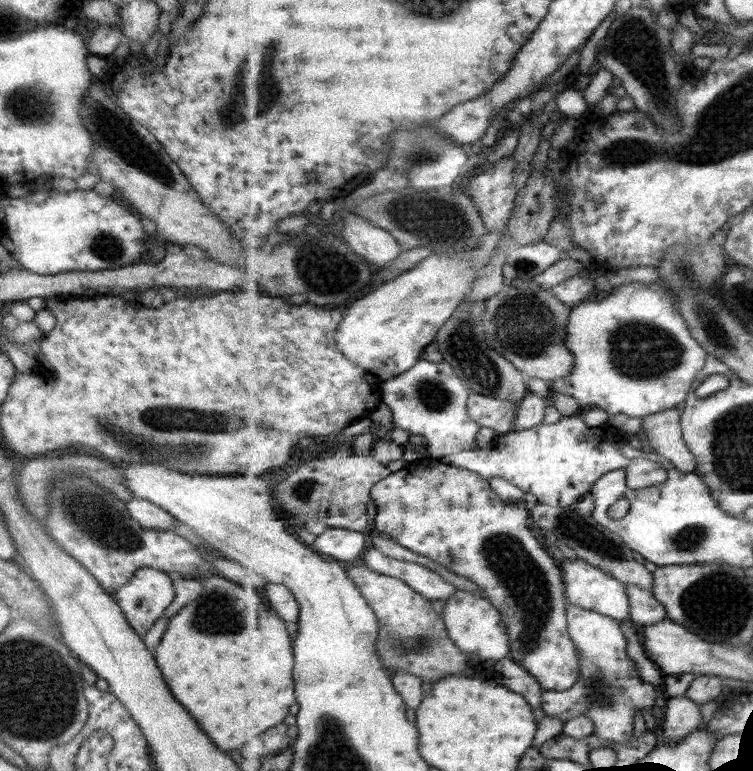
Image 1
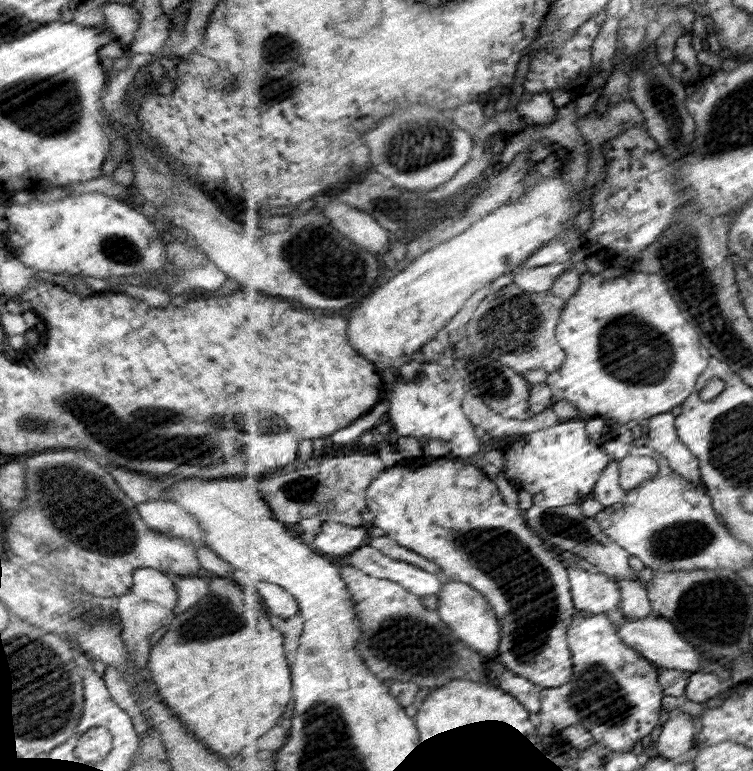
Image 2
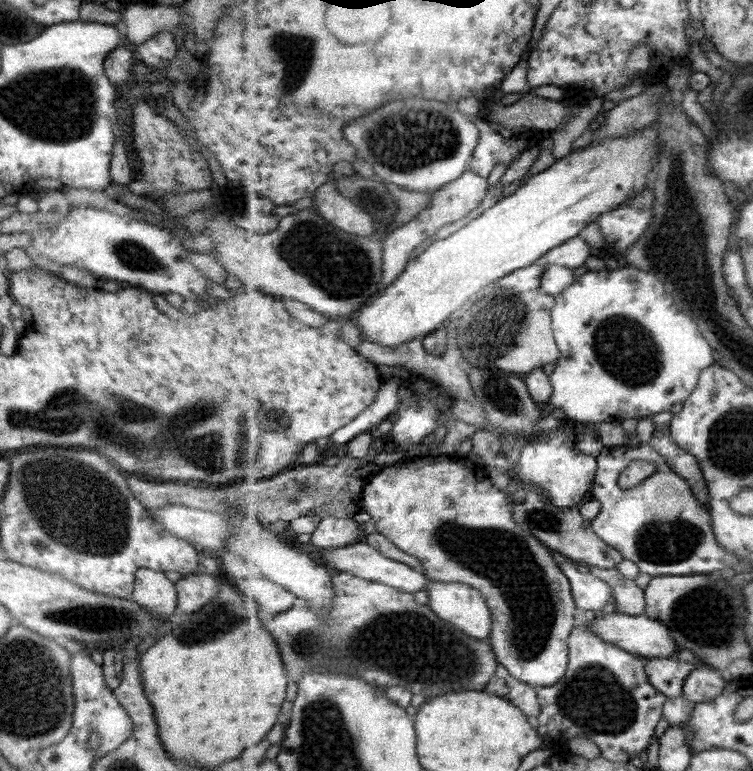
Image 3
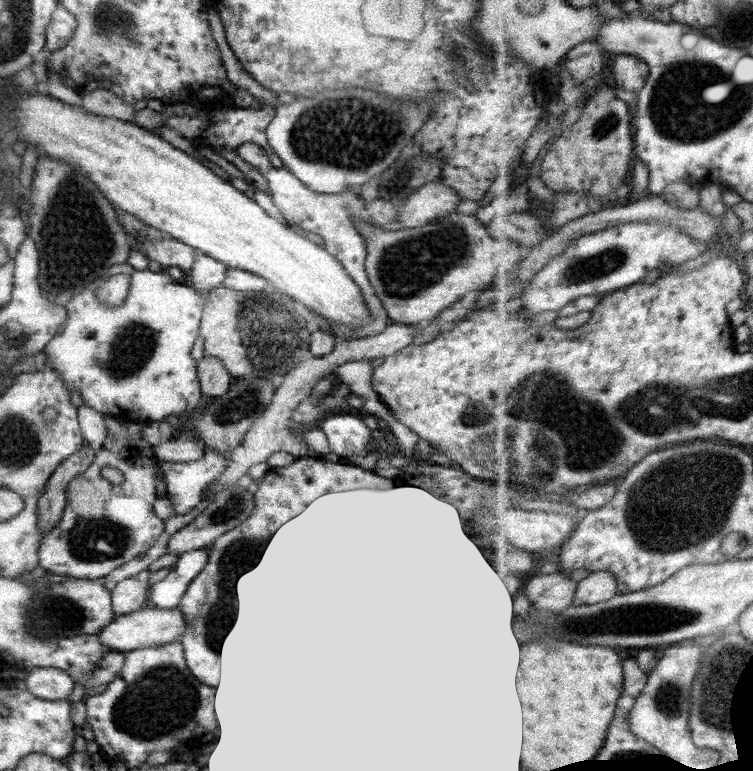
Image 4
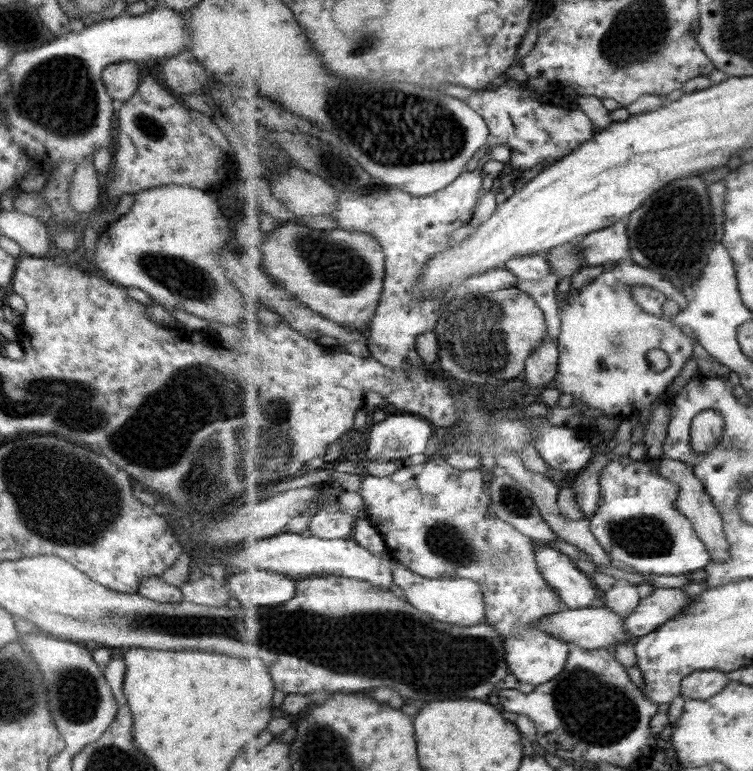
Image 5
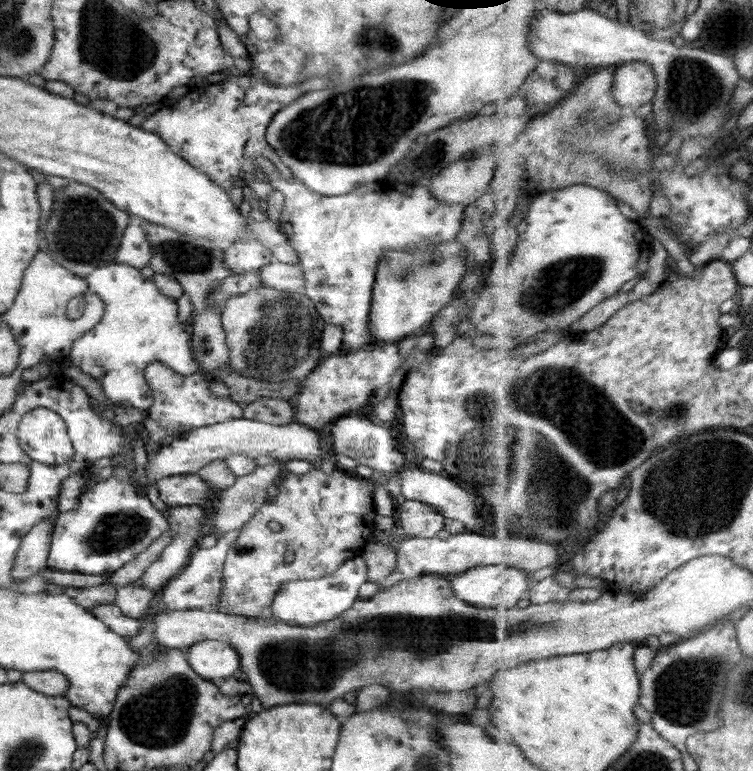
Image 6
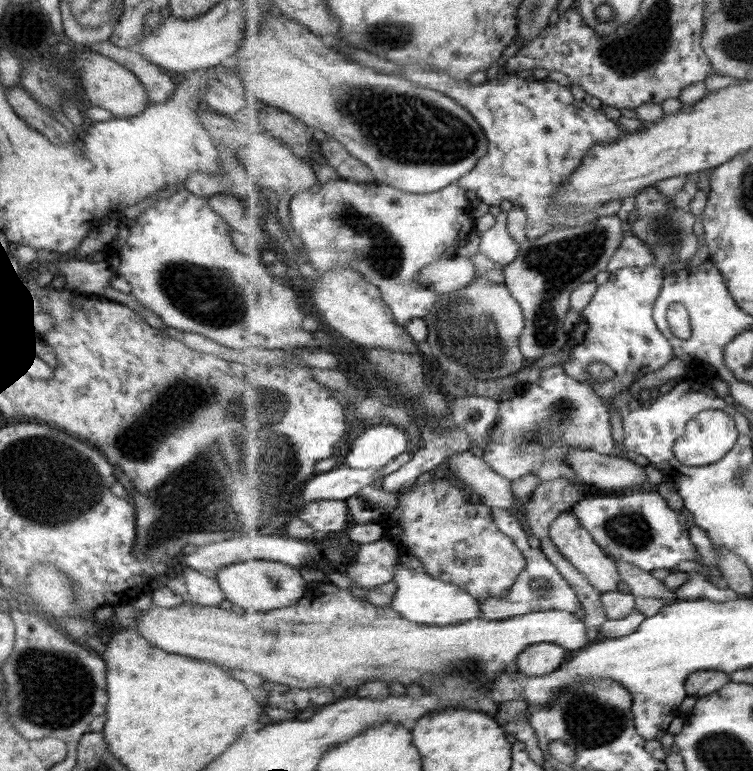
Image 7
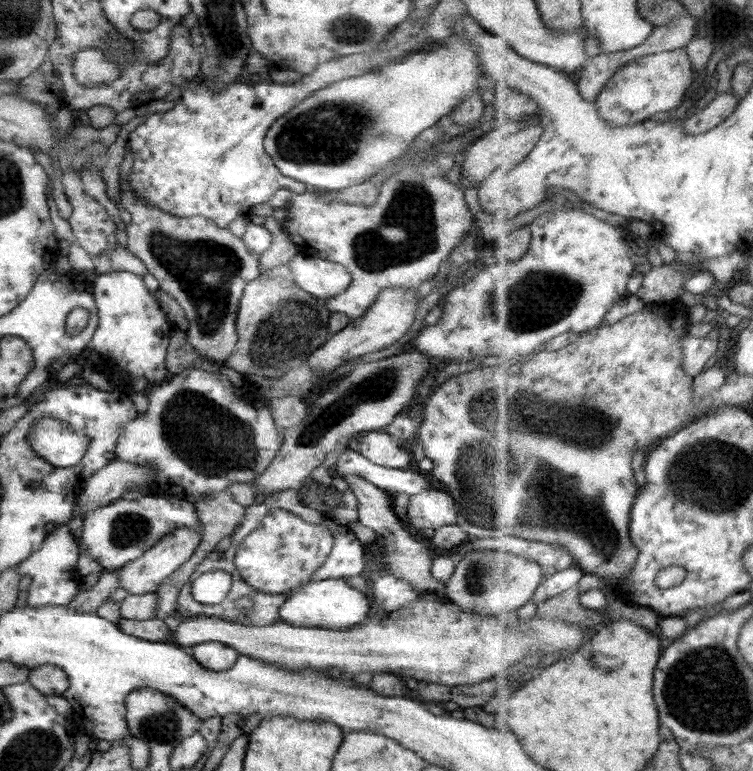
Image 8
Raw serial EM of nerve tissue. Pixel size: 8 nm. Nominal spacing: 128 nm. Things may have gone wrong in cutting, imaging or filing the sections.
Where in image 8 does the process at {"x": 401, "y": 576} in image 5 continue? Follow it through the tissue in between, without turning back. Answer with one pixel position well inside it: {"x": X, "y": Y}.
{"x": 330, "y": 603}

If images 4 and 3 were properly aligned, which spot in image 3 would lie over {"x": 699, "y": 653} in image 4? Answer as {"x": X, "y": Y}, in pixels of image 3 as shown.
{"x": 53, "y": 653}

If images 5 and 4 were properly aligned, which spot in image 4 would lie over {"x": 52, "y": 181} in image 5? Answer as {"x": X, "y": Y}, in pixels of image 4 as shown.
{"x": 700, "y": 181}

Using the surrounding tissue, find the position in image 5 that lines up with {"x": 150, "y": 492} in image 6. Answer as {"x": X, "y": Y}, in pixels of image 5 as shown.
{"x": 602, "y": 492}

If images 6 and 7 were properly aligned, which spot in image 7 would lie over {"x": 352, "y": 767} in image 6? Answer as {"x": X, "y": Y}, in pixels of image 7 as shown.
{"x": 400, "y": 767}

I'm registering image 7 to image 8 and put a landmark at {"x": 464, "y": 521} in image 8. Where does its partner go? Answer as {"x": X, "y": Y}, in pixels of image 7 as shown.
{"x": 288, "y": 521}

